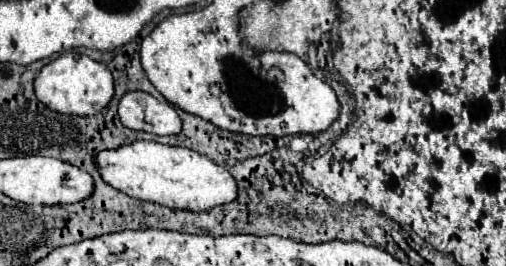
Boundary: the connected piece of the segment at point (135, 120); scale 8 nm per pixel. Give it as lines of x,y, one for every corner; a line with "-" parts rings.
141,90
123,94
119,100
119,118
127,128
159,136
181,132
181,118
175,108

